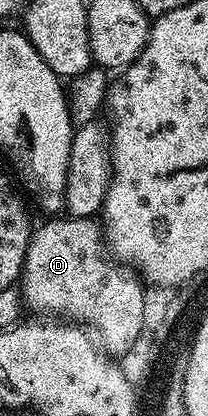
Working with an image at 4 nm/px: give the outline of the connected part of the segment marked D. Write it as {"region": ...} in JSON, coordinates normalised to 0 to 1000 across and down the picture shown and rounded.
{"region":[[[418,519],[308,526],[216,538],[144,565],[91,675],[115,738],[135,748],[144,740],[159,755],[346,764],[442,784],[529,849],[615,849],[692,784],[702,695],[644,647],[534,613],[490,541],[462,526]]]}

